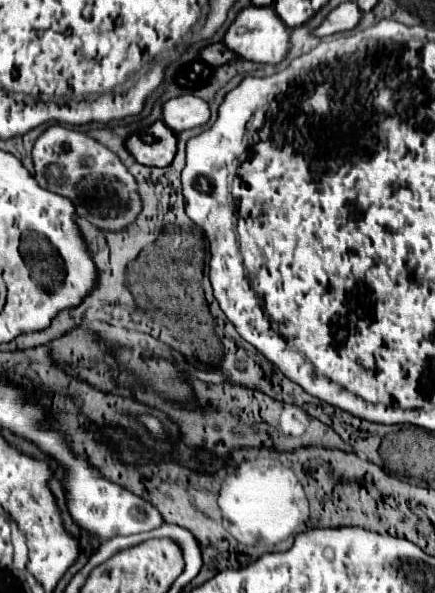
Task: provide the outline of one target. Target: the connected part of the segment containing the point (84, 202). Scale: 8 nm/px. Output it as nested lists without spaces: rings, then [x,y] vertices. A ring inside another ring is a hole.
[[[52,125],[34,143],[32,157],[36,167],[34,177],[40,187],[68,197],[74,203],[76,217],[90,221],[98,229],[122,231],[140,215],[142,199],[136,179],[128,173],[116,153],[92,139],[88,133],[62,125]],[[104,177],[108,177],[108,185],[104,185]]]

